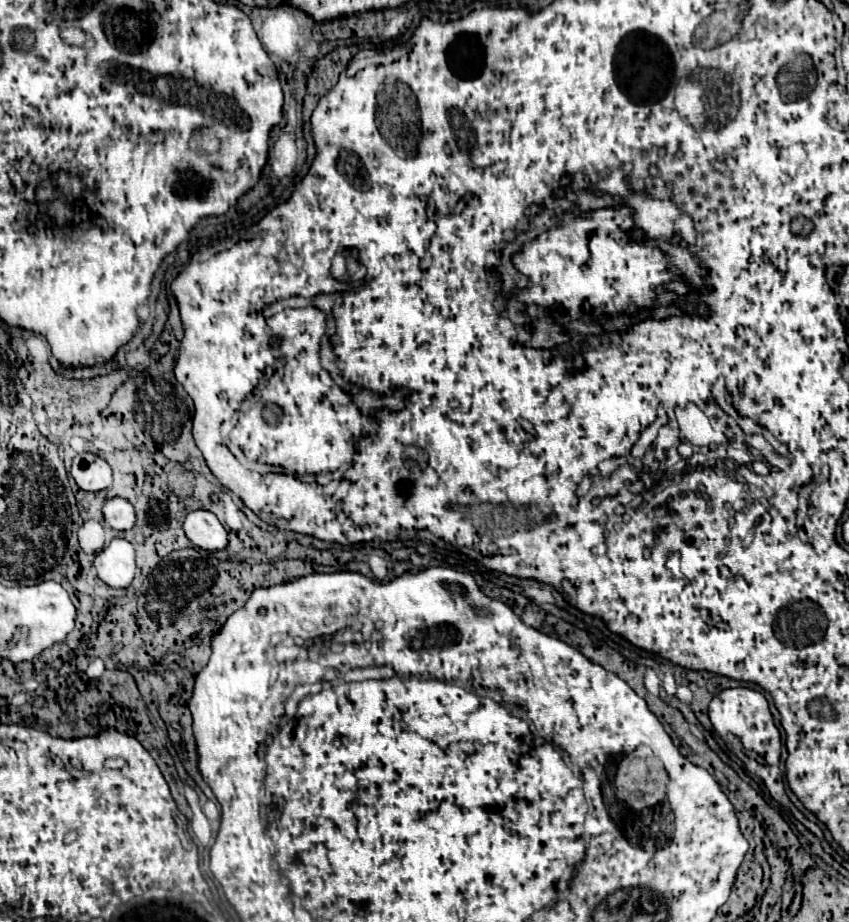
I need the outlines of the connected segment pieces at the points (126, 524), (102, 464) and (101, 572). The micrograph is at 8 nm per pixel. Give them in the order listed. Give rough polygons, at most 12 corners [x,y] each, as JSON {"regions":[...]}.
{"regions":[[[124,498],[106,500],[106,524],[130,530],[136,522],[134,508]],[[90,452],[72,462],[72,476],[86,492],[112,486],[106,460]],[[114,538],[94,560],[110,588],[134,580],[134,548]]]}

